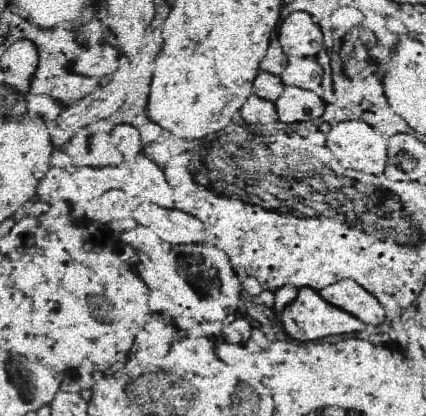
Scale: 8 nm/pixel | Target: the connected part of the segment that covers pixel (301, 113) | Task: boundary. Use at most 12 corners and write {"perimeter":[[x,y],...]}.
{"perimeter":[[286,87],[274,105],[282,123],[316,119],[324,101]]}

